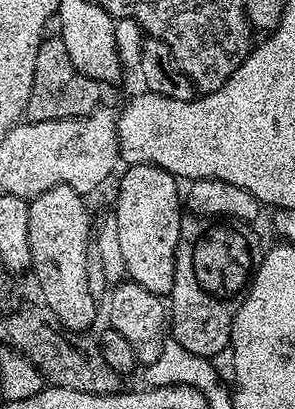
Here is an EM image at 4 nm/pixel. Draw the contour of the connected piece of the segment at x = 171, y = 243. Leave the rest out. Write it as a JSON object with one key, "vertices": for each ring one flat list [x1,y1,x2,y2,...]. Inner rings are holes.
{"vertices":[[132,163,127,166,129,169,125,171,124,178,120,181,120,190,116,193,116,209,114,215,118,219,118,240,122,246,122,259,126,259,126,274,131,280,137,281,142,287,146,287,146,291,158,293,161,295,171,294,174,287,174,263,176,262,176,248,178,247,178,239,180,238,180,219,182,216,182,189,179,189,177,178,173,177,168,170,153,165,151,163]]}

